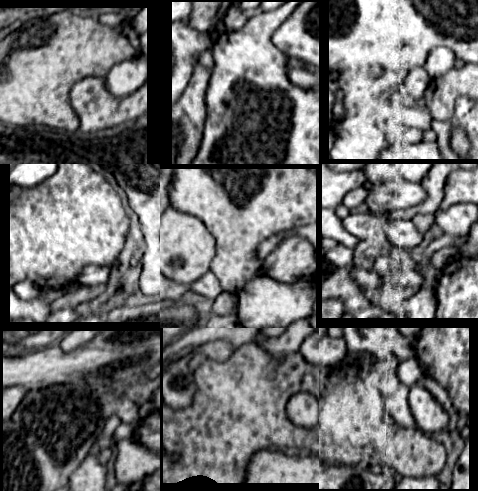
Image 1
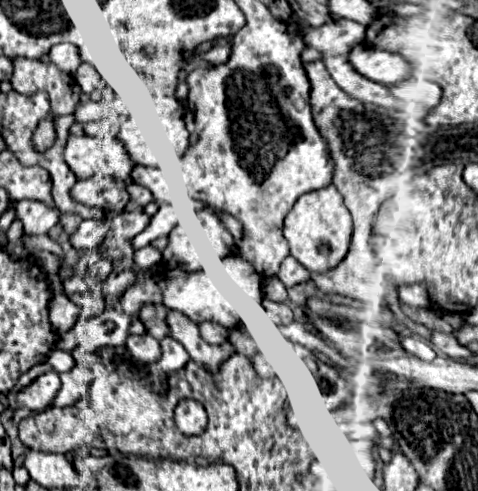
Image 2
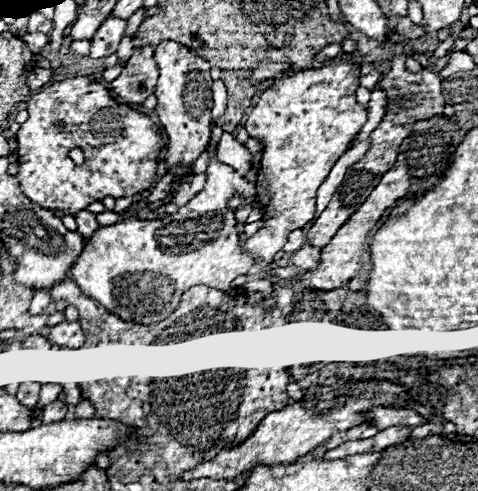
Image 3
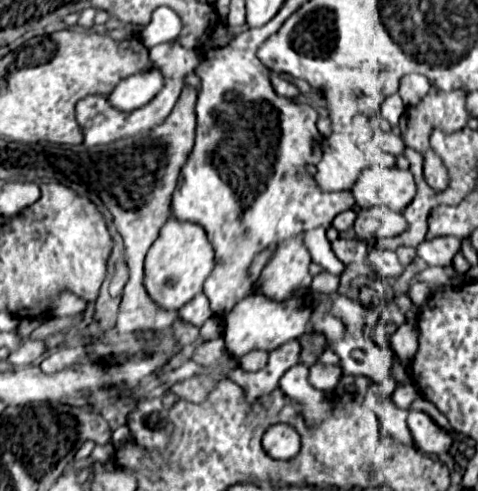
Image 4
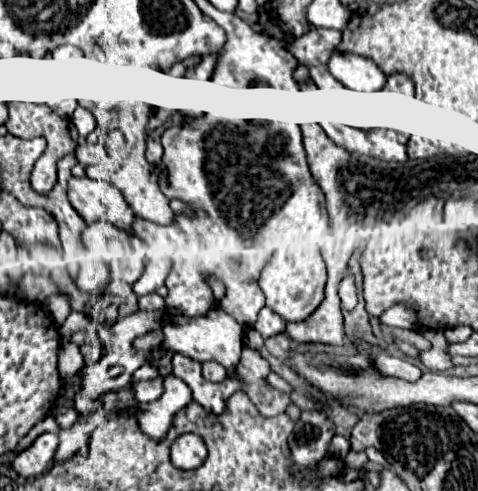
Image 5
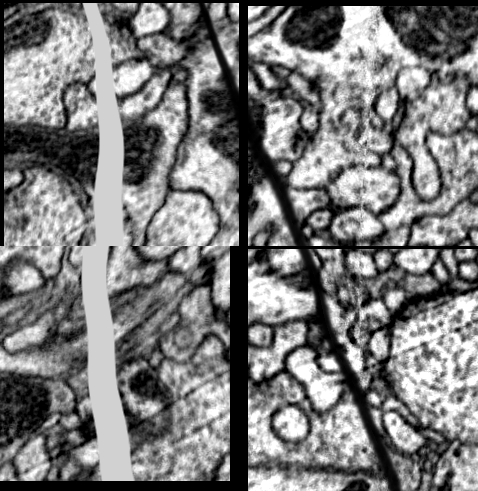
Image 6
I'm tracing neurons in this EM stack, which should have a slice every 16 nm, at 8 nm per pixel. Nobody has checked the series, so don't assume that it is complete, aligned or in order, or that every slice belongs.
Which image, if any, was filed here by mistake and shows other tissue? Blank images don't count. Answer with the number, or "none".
3

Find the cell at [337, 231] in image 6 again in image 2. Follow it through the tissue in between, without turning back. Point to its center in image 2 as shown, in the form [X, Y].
[97, 191]

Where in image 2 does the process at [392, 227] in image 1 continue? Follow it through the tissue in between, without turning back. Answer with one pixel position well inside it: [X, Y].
[89, 234]

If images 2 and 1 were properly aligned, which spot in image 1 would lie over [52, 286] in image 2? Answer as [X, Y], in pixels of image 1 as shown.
[434, 280]

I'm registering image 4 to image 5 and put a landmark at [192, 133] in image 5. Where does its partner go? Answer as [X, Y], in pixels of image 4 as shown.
[288, 108]

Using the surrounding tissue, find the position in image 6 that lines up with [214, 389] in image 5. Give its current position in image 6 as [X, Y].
[258, 354]

